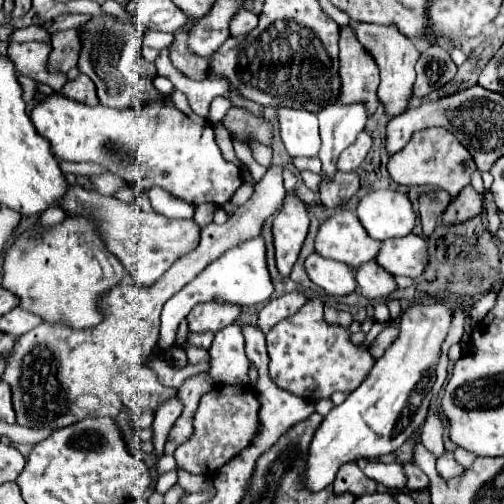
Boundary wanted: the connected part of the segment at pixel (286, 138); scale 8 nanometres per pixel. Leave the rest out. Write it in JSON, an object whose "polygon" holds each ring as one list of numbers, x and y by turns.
{"polygon":[[279,108,277,112,279,112,281,140,289,156,291,158,317,156,321,146,317,114,309,114,307,110,291,110,291,108]]}

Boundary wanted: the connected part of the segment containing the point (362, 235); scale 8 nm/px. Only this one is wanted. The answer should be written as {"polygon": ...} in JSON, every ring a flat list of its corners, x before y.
{"polygon":[[339,208,337,214,333,214,333,216,319,228,319,234,317,234,317,238,315,238,315,250,317,250,319,256,345,262,347,266,351,266,351,268,355,268,355,270,357,270,359,266,363,266,365,262,375,260,379,248,381,248,381,242,369,238,369,234,367,234,365,228,361,226,357,214,351,212,351,210,345,210,345,208]]}

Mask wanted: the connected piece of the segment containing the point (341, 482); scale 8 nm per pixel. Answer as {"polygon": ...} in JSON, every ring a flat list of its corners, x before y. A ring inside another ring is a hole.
{"polygon":[[345,464,335,482,333,482,333,490,335,494,353,494,353,496,361,496,361,494,369,494,377,490,377,482,373,482,371,478,367,478,357,464]]}

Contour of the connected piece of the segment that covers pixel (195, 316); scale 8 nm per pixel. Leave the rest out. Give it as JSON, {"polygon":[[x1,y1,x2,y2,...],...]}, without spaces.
{"polygon":[[205,302,195,306,189,312,189,330,191,332,217,332,229,324,233,324,241,314,241,306,231,306,227,302]]}

